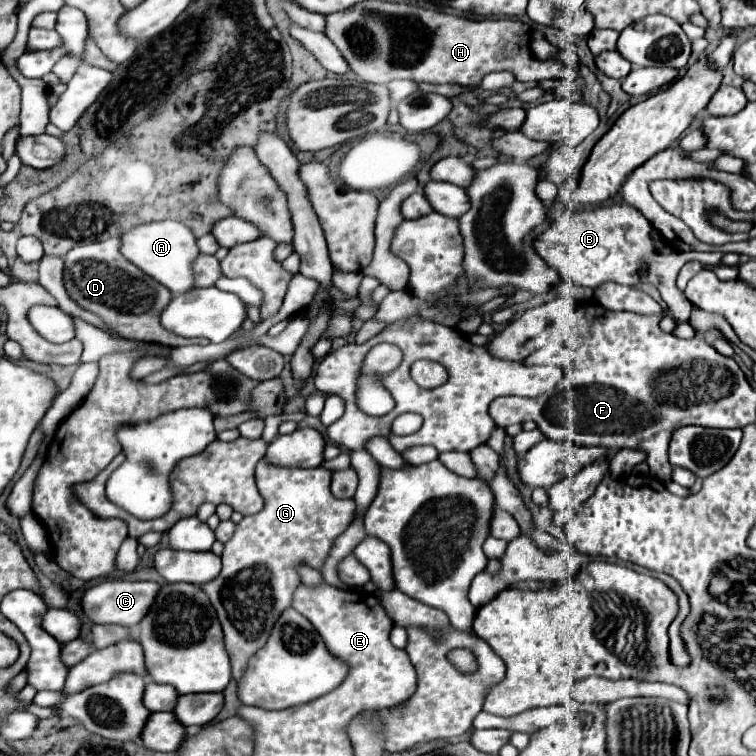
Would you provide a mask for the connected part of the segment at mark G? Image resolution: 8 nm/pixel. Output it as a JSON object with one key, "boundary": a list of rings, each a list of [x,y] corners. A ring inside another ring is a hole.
{"boundary":[[[261,459],[255,467],[255,479],[257,489],[265,501],[263,509],[255,515],[247,515],[241,519],[241,523],[235,529],[235,535],[231,541],[225,543],[223,551],[223,571],[217,579],[203,585],[201,589],[209,595],[211,605],[217,611],[217,617],[221,621],[223,633],[225,633],[225,647],[231,657],[233,665],[233,679],[239,681],[245,673],[249,657],[257,653],[267,643],[267,637],[277,621],[277,617],[291,607],[291,599],[295,589],[301,583],[301,577],[297,573],[299,565],[307,565],[311,569],[321,571],[333,541],[349,527],[355,515],[355,501],[353,499],[335,499],[329,491],[331,483],[331,471],[325,467],[315,469],[299,469],[299,467],[277,467],[271,465],[267,459]]]}

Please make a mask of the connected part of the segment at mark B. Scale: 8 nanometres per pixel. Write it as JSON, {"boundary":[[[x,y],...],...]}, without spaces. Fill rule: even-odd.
{"boundary":[[[609,205],[585,211],[563,213],[557,223],[551,223],[545,231],[545,239],[537,239],[537,253],[553,269],[563,281],[579,287],[597,289],[603,283],[619,283],[619,285],[639,285],[651,283],[661,293],[663,301],[671,317],[677,323],[689,321],[691,303],[685,299],[683,291],[677,289],[675,279],[683,263],[689,259],[699,259],[705,265],[719,265],[723,253],[697,253],[697,251],[675,251],[669,245],[653,239],[651,223],[629,205]]]}

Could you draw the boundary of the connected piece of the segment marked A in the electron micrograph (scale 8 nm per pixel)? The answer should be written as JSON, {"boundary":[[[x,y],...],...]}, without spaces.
{"boundary":[[[155,221],[155,223],[145,223],[139,227],[133,227],[131,231],[123,233],[123,255],[143,269],[147,275],[163,283],[173,295],[187,293],[187,289],[195,287],[195,273],[193,273],[193,261],[199,257],[199,247],[197,239],[191,229],[187,229],[179,221]]]}

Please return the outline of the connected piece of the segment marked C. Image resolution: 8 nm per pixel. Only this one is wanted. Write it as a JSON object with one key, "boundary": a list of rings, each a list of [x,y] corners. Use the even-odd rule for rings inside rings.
{"boundary":[[[107,579],[107,581],[87,589],[81,599],[81,605],[93,623],[119,623],[125,627],[137,627],[139,621],[145,617],[145,613],[149,613],[159,589],[161,587],[157,583]]]}

